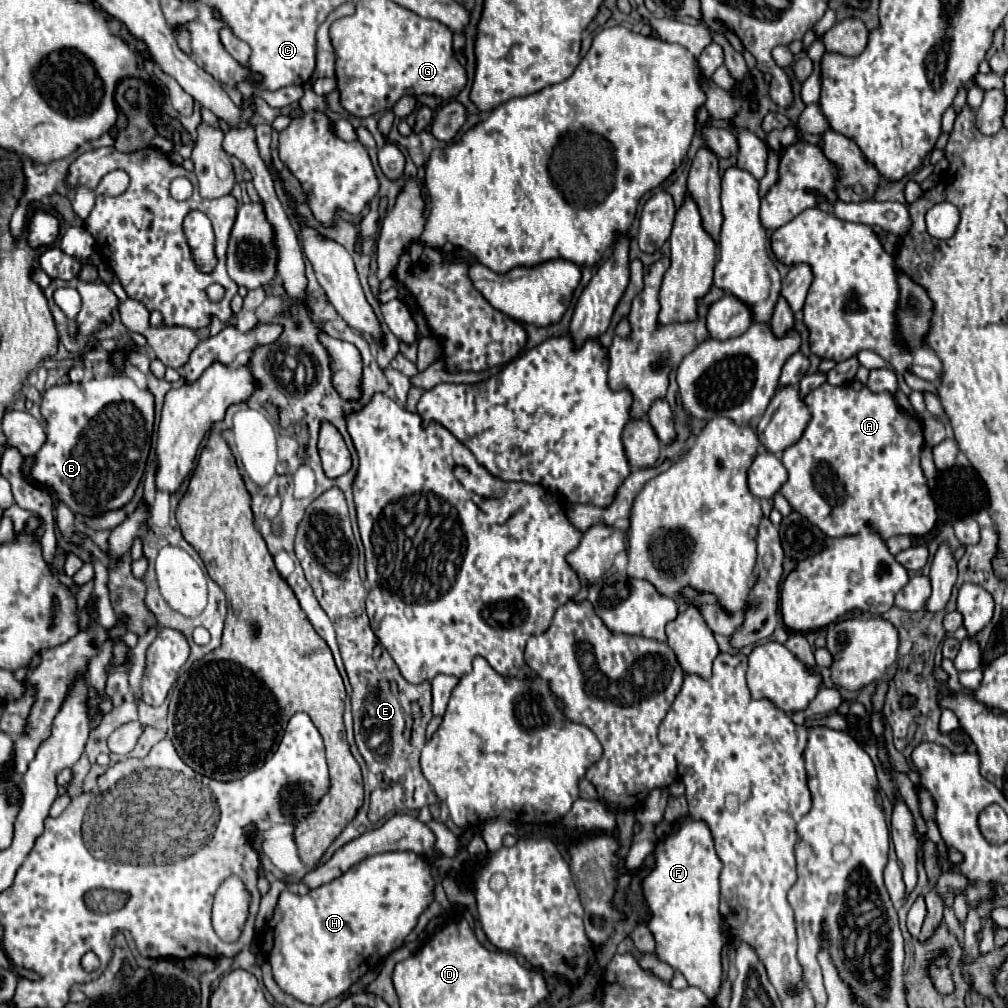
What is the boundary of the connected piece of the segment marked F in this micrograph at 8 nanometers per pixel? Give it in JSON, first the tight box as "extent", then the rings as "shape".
{"extent":[642,814,722,1000],"shape":[[[690,814],[680,818],[678,832],[670,834],[666,840],[660,840],[654,848],[654,866],[650,872],[642,878],[642,896],[644,904],[650,912],[650,918],[646,922],[648,930],[654,936],[656,942],[656,956],[670,964],[676,972],[682,972],[690,986],[700,988],[710,1000],[716,996],[722,980],[722,918],[718,912],[720,904],[720,870],[722,862],[714,848],[714,838],[706,822],[694,820]]]}

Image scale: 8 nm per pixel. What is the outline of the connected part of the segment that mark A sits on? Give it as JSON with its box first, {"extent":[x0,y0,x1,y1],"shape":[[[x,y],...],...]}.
{"extent":[780,384,936,540],"shape":[[[822,384],[820,388],[812,390],[806,398],[804,398],[808,410],[810,410],[810,422],[802,434],[802,438],[788,446],[782,452],[782,464],[788,470],[788,480],[786,484],[780,488],[780,494],[790,502],[790,506],[804,514],[804,518],[808,518],[814,526],[818,526],[820,530],[824,530],[826,536],[830,538],[842,538],[842,536],[854,536],[860,534],[866,526],[870,526],[882,540],[888,540],[892,536],[924,536],[928,534],[934,524],[936,524],[936,504],[932,502],[932,496],[928,496],[928,480],[920,468],[920,450],[924,444],[924,432],[922,432],[922,422],[908,416],[906,412],[902,412],[896,404],[896,400],[892,398],[892,394],[884,394],[884,392],[872,392],[868,388],[860,388],[854,390],[852,386],[832,386],[832,384]]]}

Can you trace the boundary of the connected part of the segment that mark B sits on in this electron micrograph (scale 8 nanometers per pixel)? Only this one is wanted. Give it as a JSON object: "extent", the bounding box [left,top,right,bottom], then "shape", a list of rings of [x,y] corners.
{"extent":[30,374,154,516],"shape":[[[126,374],[54,386],[44,392],[40,412],[46,418],[48,440],[36,454],[36,464],[30,470],[30,478],[34,482],[52,488],[52,492],[64,500],[74,514],[80,512],[84,516],[98,516],[104,510],[122,508],[132,500],[144,474],[152,440],[154,396],[148,388],[138,388],[136,382]]]}

